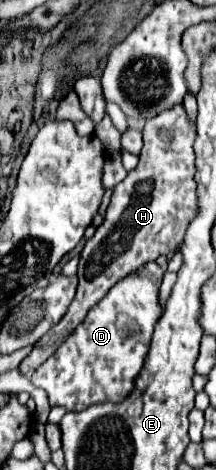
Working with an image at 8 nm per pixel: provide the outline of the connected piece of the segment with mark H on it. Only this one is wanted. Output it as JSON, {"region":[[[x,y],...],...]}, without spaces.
{"region":[[[175,105],[145,123],[143,141],[145,145],[139,155],[139,165],[115,187],[103,225],[97,227],[95,235],[85,241],[79,259],[79,287],[75,299],[63,319],[53,325],[51,331],[45,333],[39,343],[33,345],[33,351],[21,361],[19,371],[23,375],[33,373],[45,359],[49,359],[67,335],[83,323],[87,311],[101,301],[117,281],[135,273],[145,263],[155,261],[159,255],[179,249],[185,227],[197,213],[197,193],[193,181],[195,127],[187,121],[183,107]]]}

